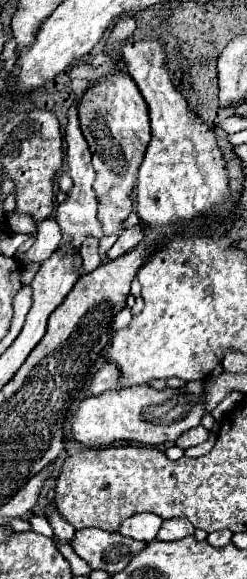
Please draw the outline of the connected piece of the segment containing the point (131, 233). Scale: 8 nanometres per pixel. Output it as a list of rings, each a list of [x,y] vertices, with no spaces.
[[[140,224],[134,226],[134,228],[126,228],[126,230],[120,232],[118,240],[114,242],[114,246],[106,252],[106,258],[108,260],[114,260],[114,258],[122,256],[122,254],[126,254],[130,248],[134,248],[142,240],[144,240],[144,230],[142,230]]]

